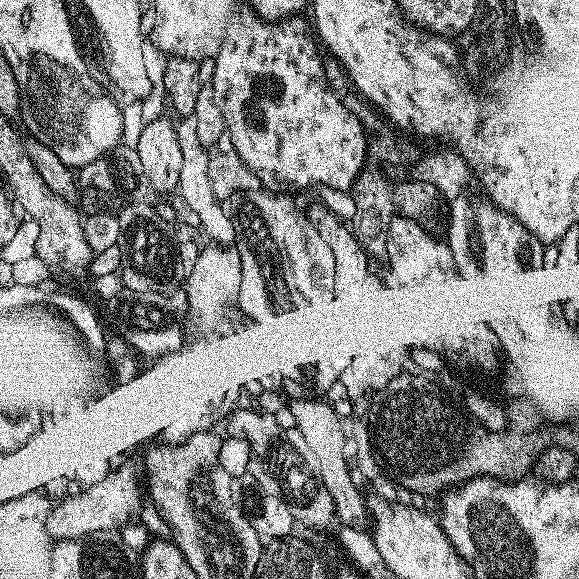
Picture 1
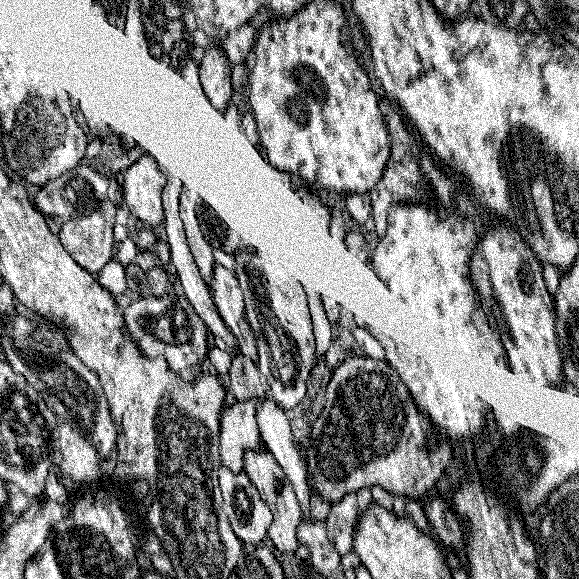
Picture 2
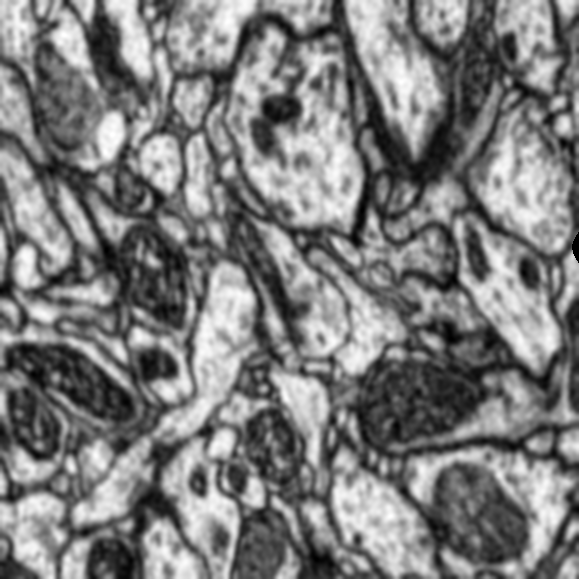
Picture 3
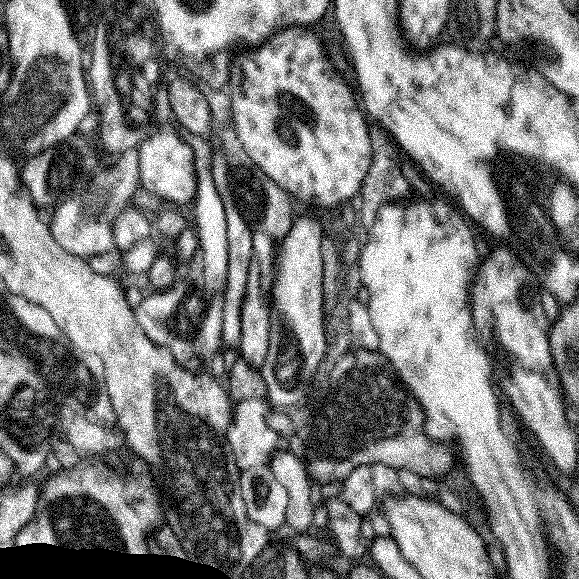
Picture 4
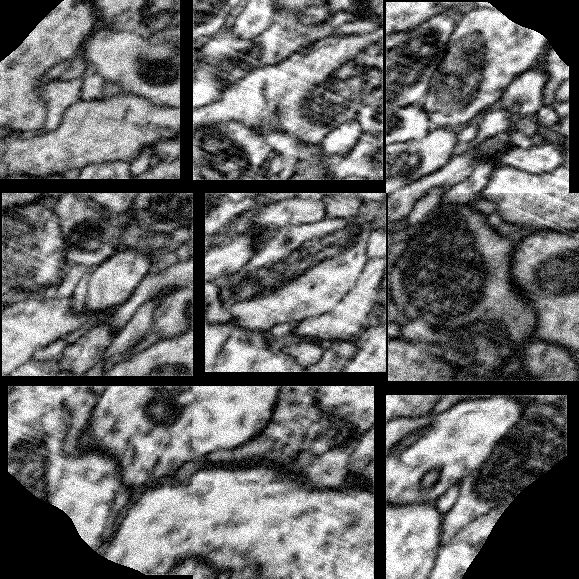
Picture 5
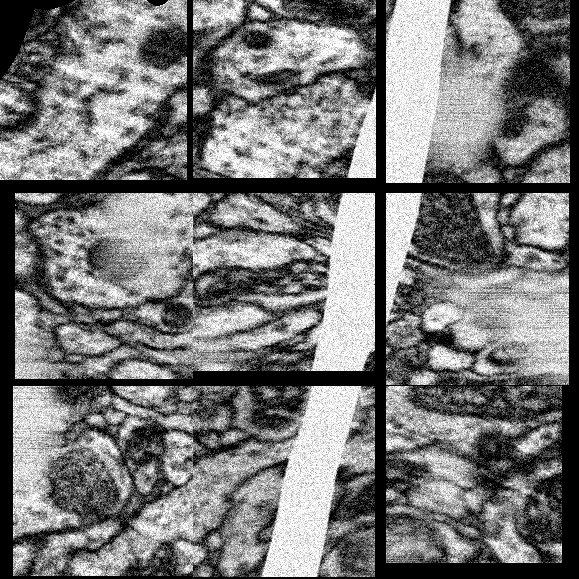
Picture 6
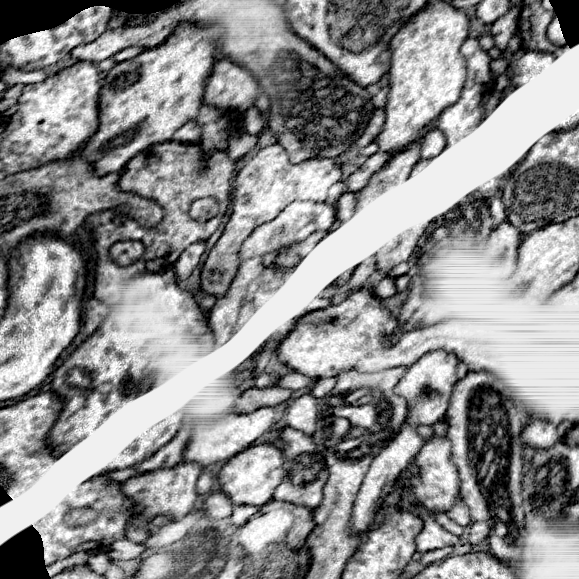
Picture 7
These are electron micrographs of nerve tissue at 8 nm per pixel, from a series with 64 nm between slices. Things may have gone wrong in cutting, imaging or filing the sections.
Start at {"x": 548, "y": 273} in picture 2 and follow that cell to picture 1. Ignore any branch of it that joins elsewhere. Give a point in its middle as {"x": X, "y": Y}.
{"x": 551, "y": 255}

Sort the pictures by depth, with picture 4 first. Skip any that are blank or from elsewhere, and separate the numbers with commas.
4, 2, 6, 5, 1, 3, 7

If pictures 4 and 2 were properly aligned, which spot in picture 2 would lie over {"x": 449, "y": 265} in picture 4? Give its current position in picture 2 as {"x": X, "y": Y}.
{"x": 452, "y": 250}

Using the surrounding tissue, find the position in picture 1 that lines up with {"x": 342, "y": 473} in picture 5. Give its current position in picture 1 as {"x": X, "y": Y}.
{"x": 461, "y": 191}

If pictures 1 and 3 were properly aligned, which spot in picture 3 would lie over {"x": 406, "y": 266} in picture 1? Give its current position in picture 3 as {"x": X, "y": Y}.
{"x": 415, "y": 302}

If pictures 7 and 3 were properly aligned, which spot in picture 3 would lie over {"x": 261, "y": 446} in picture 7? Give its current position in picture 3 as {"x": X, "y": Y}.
{"x": 176, "y": 181}

